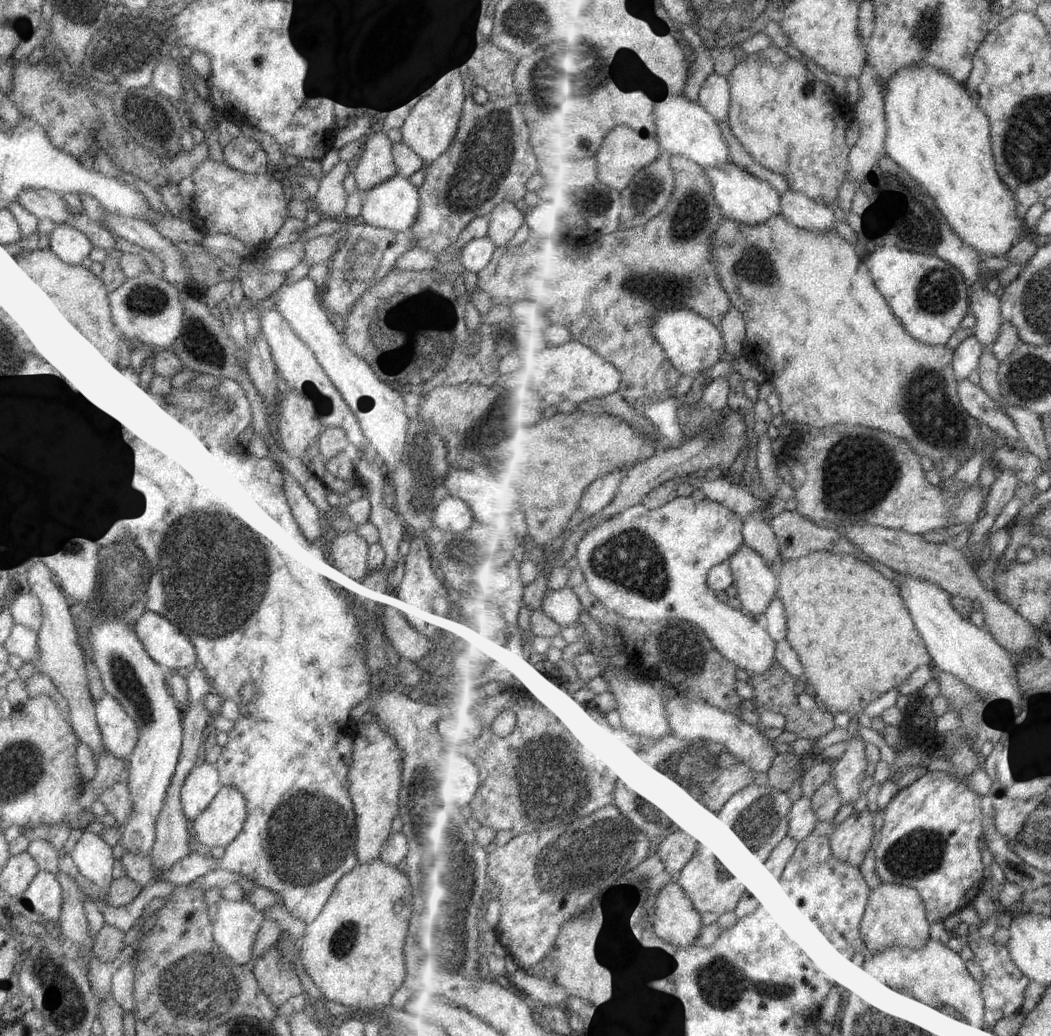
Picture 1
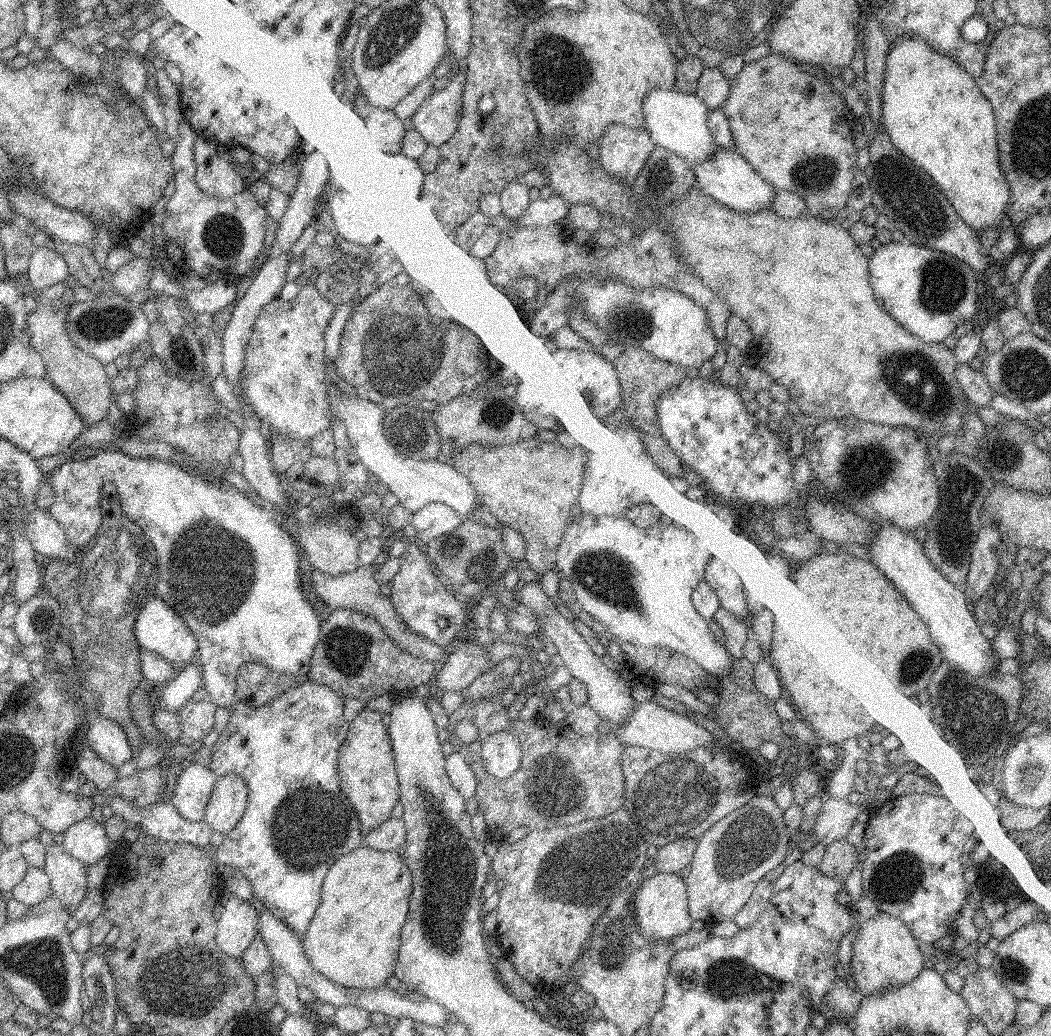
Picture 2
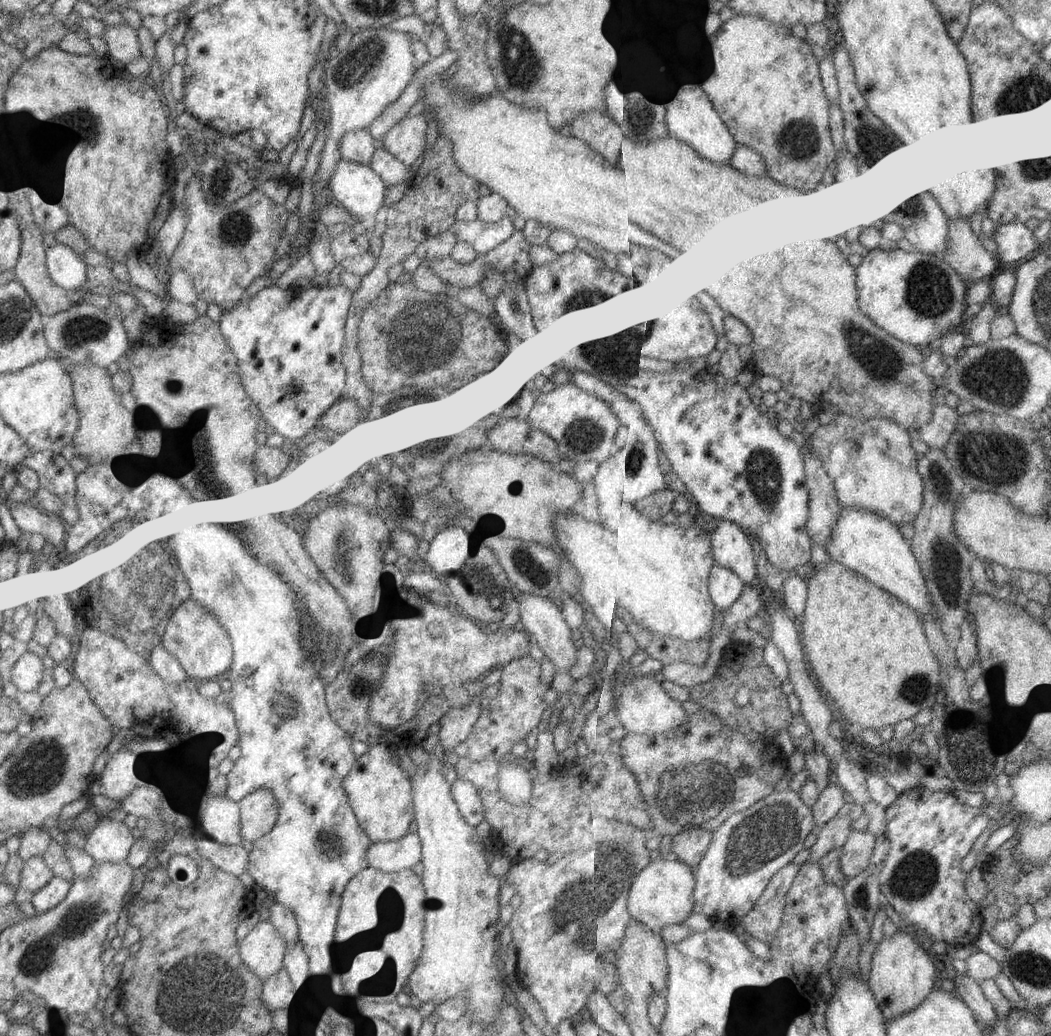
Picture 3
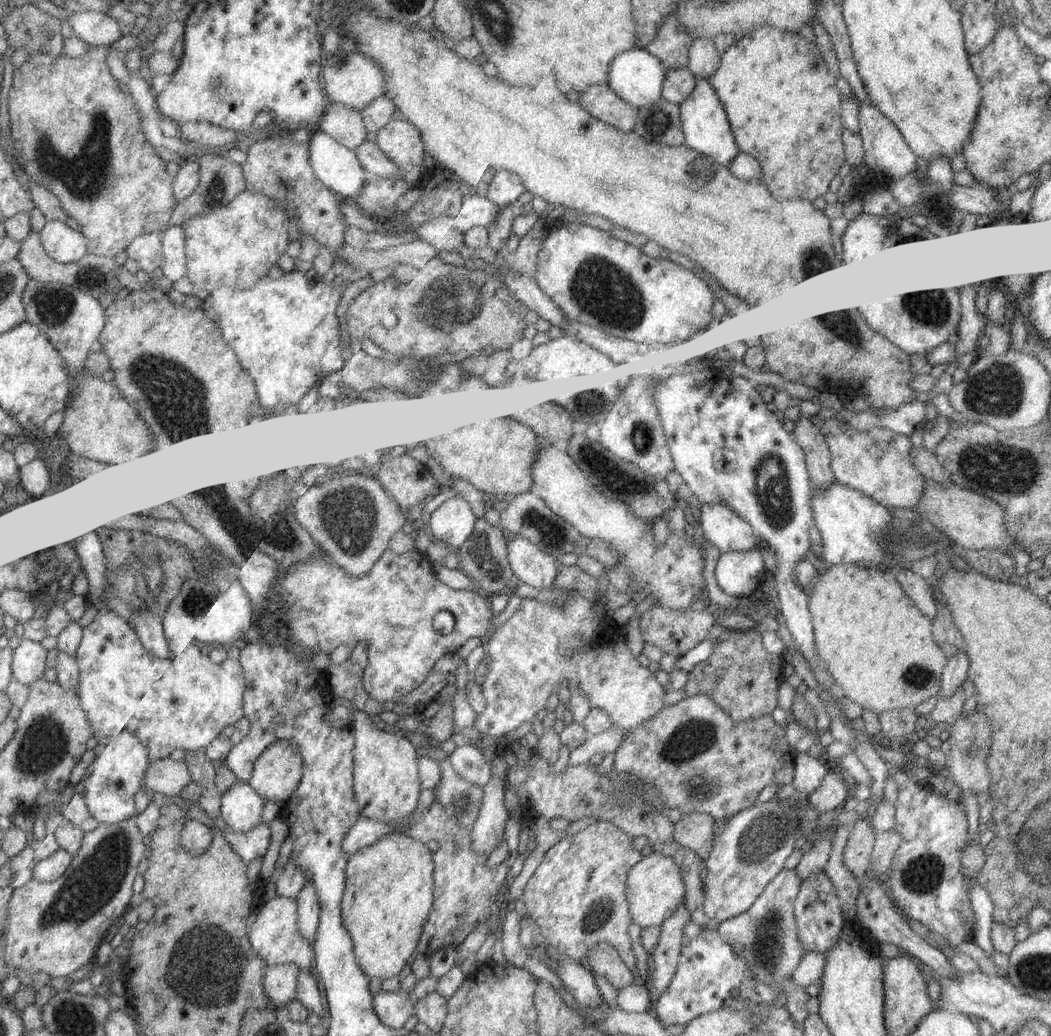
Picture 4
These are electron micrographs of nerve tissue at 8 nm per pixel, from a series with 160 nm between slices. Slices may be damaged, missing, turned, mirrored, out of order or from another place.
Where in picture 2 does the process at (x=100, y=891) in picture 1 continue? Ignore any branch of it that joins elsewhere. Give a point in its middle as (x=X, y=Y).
(x=87, y=842)

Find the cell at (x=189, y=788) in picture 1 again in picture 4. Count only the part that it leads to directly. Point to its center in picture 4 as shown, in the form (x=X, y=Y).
(x=241, y=808)

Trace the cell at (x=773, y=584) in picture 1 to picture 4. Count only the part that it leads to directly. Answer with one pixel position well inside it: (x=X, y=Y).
(x=725, y=531)

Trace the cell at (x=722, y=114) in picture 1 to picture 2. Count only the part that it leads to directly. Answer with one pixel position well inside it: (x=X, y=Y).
(x=713, y=89)

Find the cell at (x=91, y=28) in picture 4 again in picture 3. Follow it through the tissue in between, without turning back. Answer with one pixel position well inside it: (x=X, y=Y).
(x=122, y=40)

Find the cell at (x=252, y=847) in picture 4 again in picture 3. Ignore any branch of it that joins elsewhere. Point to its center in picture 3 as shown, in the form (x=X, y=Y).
(x=232, y=859)

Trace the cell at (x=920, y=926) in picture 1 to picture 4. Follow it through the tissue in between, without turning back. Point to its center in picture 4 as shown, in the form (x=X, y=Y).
(x=905, y=982)

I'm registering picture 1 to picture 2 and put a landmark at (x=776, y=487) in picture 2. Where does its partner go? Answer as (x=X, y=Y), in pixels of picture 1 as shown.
(x=774, y=480)

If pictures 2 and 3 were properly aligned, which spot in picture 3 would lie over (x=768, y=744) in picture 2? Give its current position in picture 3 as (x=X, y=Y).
(x=786, y=740)

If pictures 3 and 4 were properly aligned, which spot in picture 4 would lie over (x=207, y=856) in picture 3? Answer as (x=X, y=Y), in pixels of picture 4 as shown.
(x=213, y=832)

